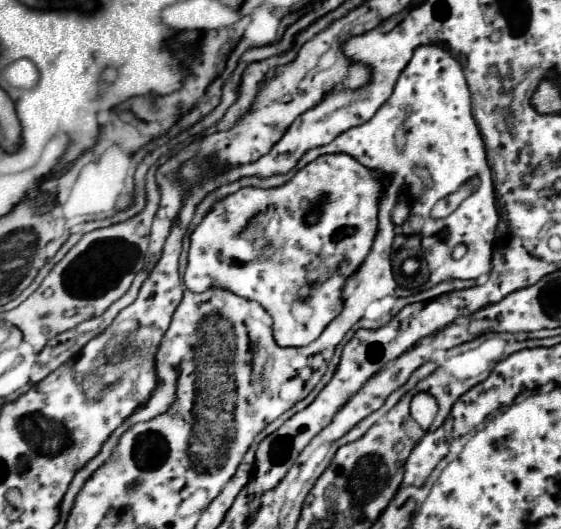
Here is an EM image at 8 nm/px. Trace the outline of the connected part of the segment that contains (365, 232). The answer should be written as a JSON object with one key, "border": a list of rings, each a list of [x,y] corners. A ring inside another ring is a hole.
{"border":[[[347,154],[319,156],[281,188],[243,188],[217,202],[211,214],[207,214],[199,228],[191,234],[185,286],[191,292],[205,292],[213,286],[213,282],[209,284],[211,278],[217,286],[227,288],[237,296],[257,300],[273,318],[275,342],[279,346],[307,346],[319,338],[325,326],[341,312],[341,288],[371,250],[377,234],[379,194],[381,180]],[[265,208],[273,208],[273,216],[263,232],[267,240],[265,252],[257,250],[247,240],[231,244],[231,240],[237,238]],[[313,210],[319,210],[319,220],[315,224],[307,224],[307,214]],[[279,242],[285,242],[285,246],[279,248]],[[321,254],[343,256],[343,260],[333,276],[321,284],[325,286],[325,296],[317,296],[317,304],[311,306],[315,288],[305,282],[305,272],[307,264]],[[295,300],[301,300],[311,310],[305,322],[293,316]]]}

